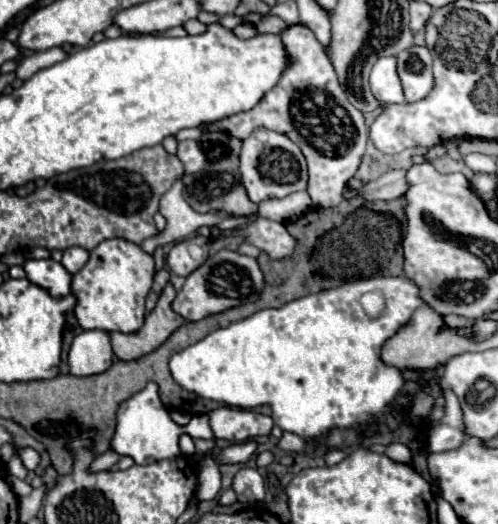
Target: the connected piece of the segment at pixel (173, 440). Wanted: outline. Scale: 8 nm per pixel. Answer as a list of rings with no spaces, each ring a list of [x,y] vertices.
[[[148,383],[134,397],[124,401],[118,409],[118,425],[112,437],[112,449],[120,455],[130,455],[138,465],[146,465],[150,461],[174,459],[180,455],[180,437],[182,425],[174,423],[168,411],[162,407],[158,399],[158,391],[154,383]]]

